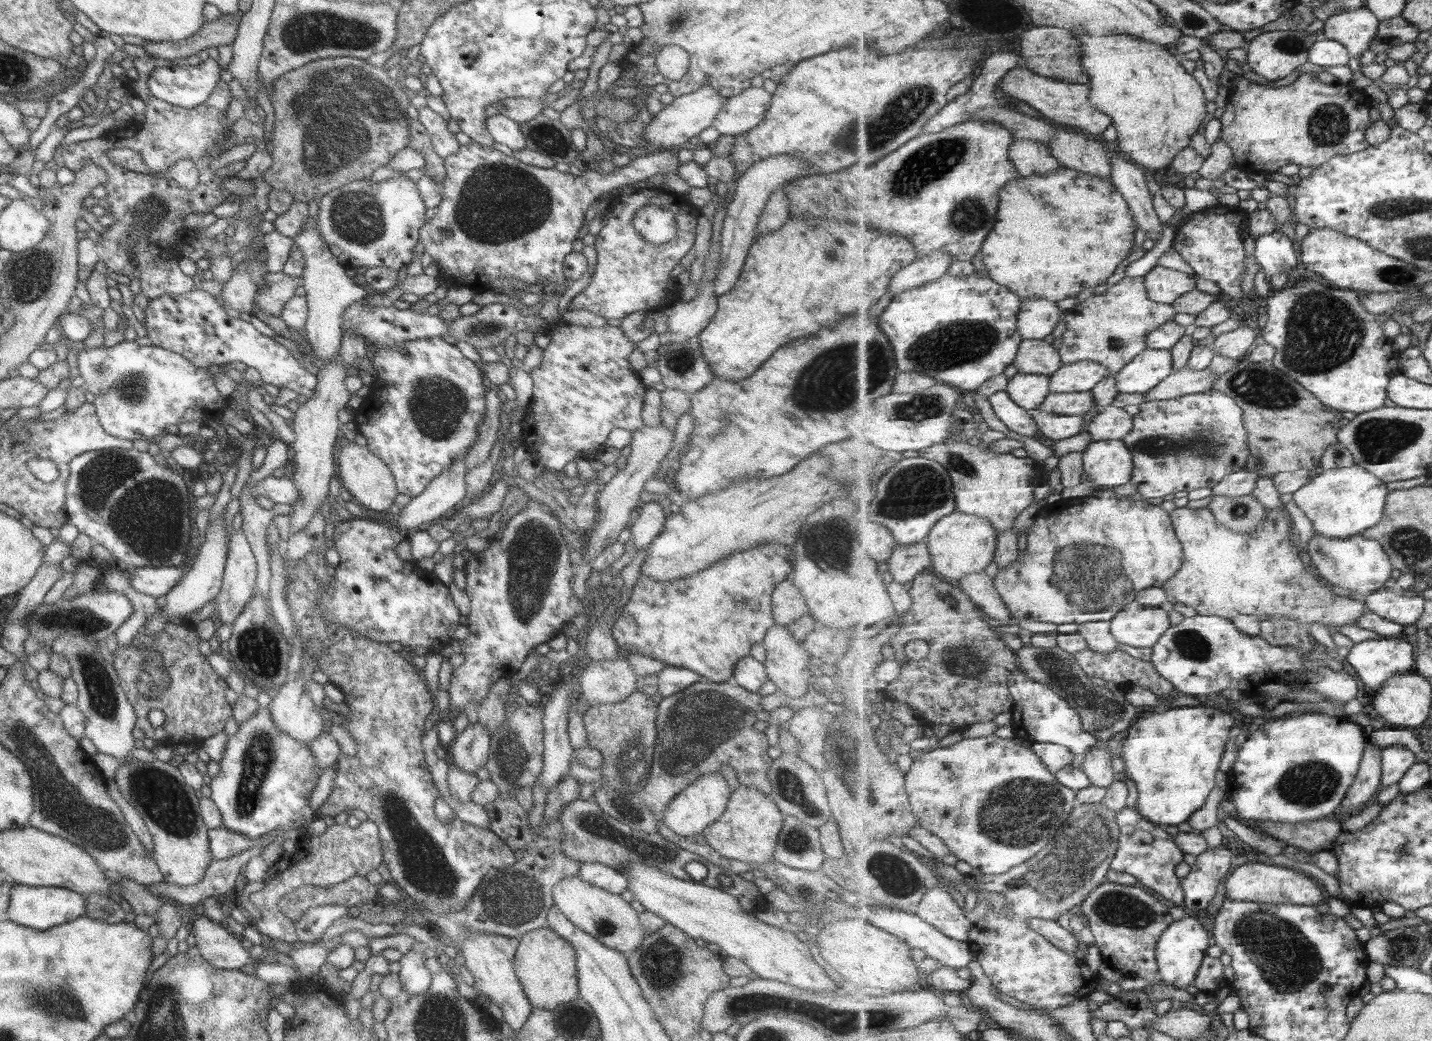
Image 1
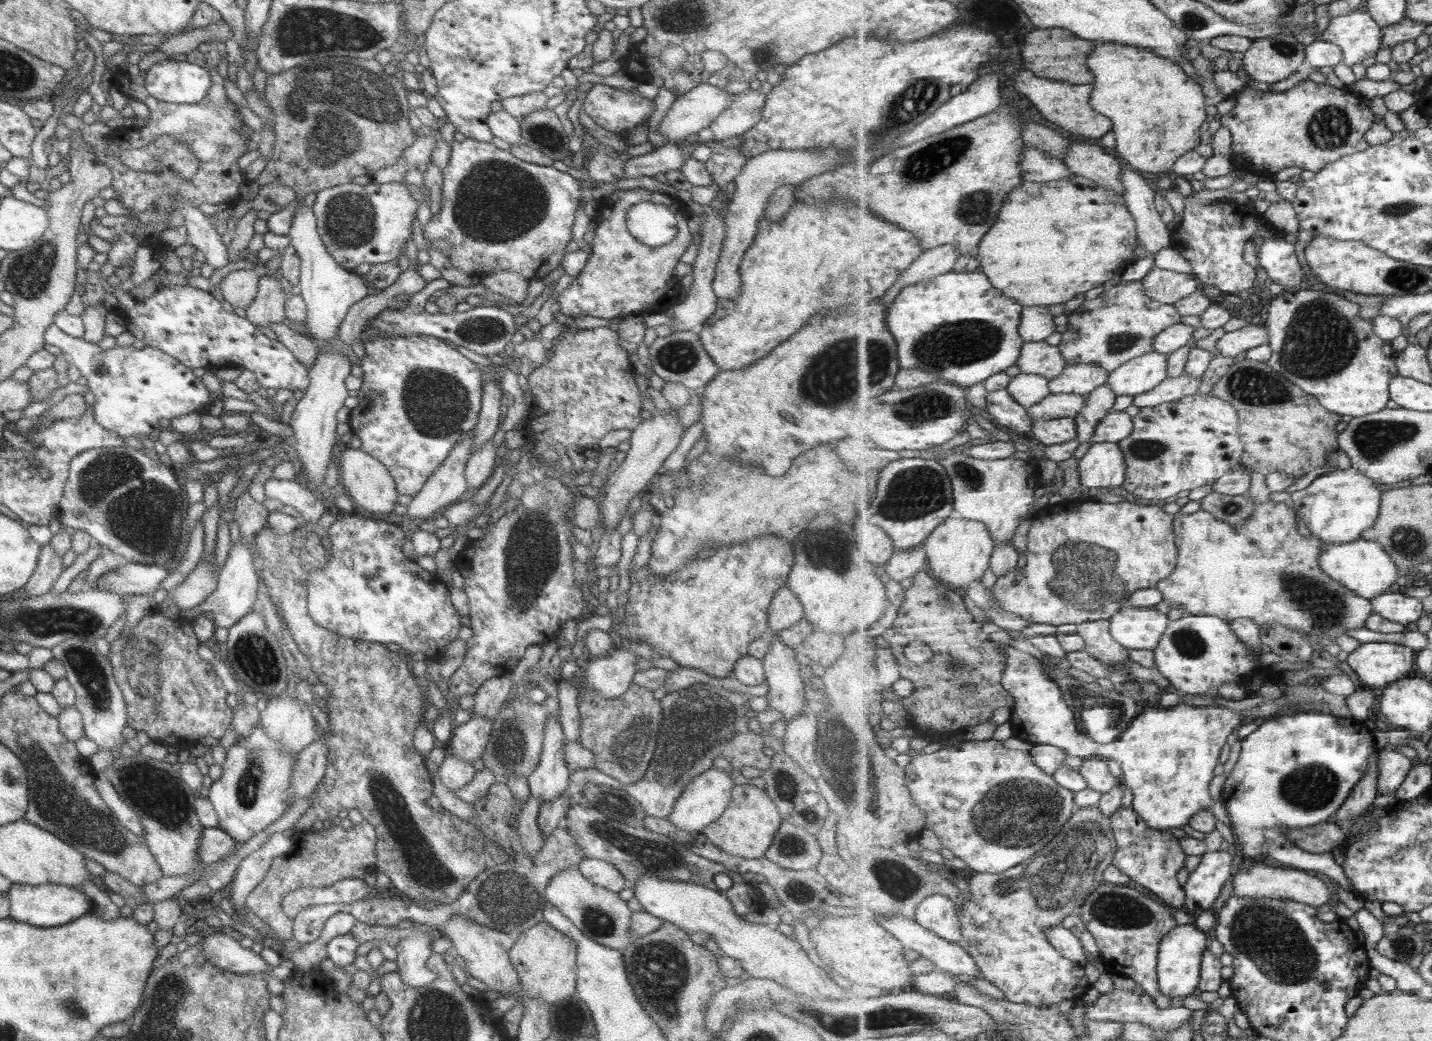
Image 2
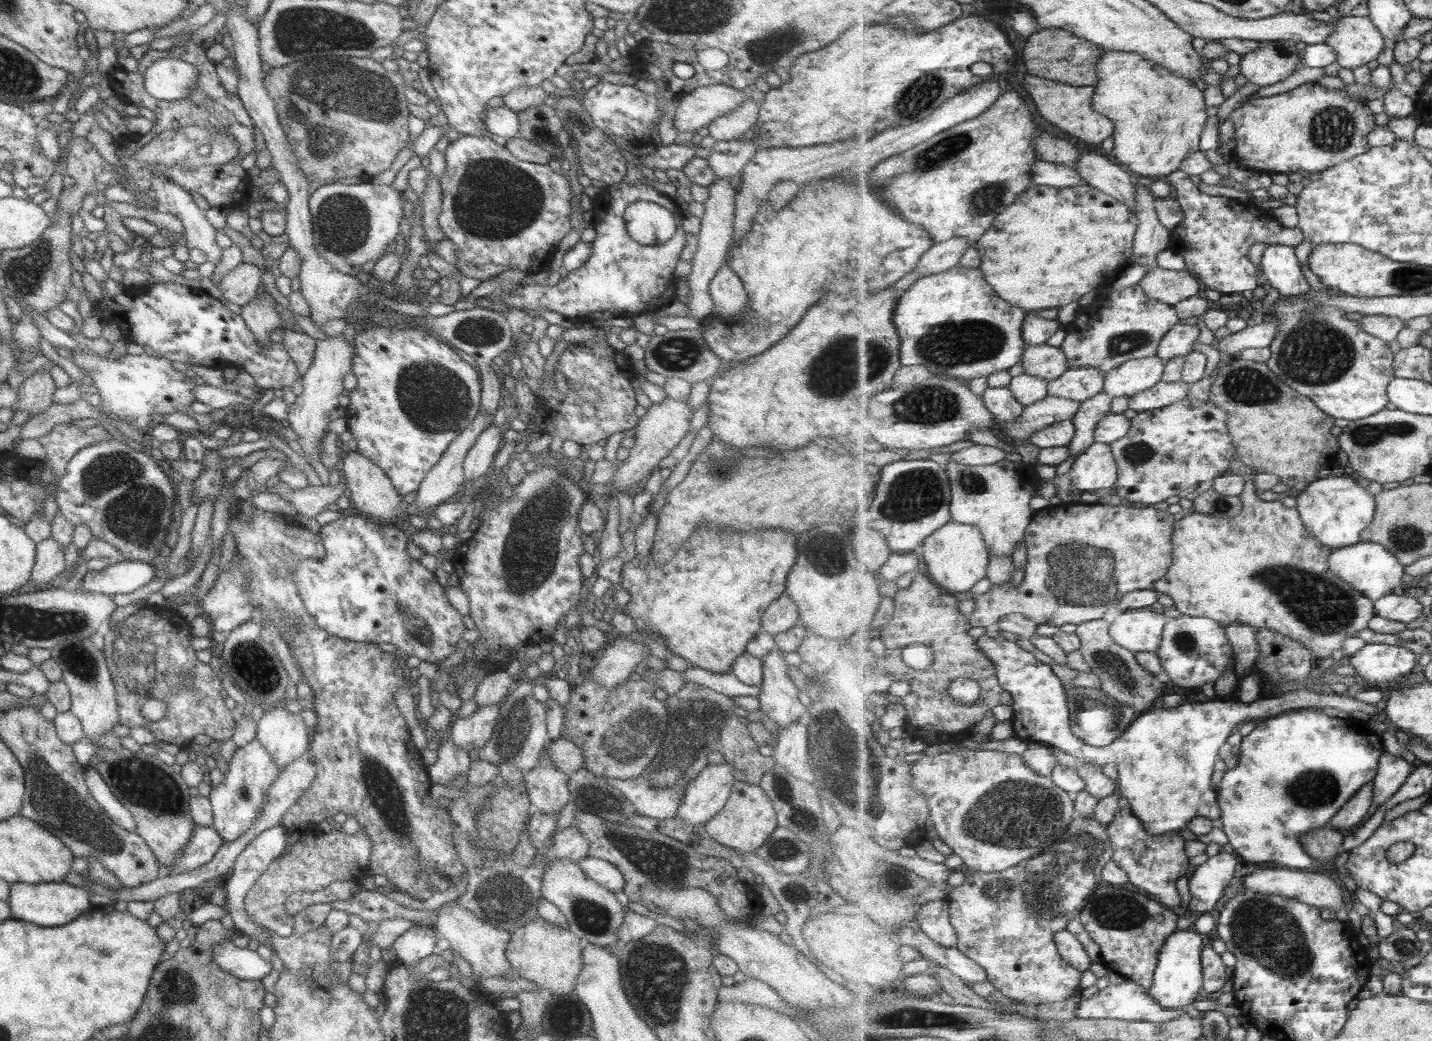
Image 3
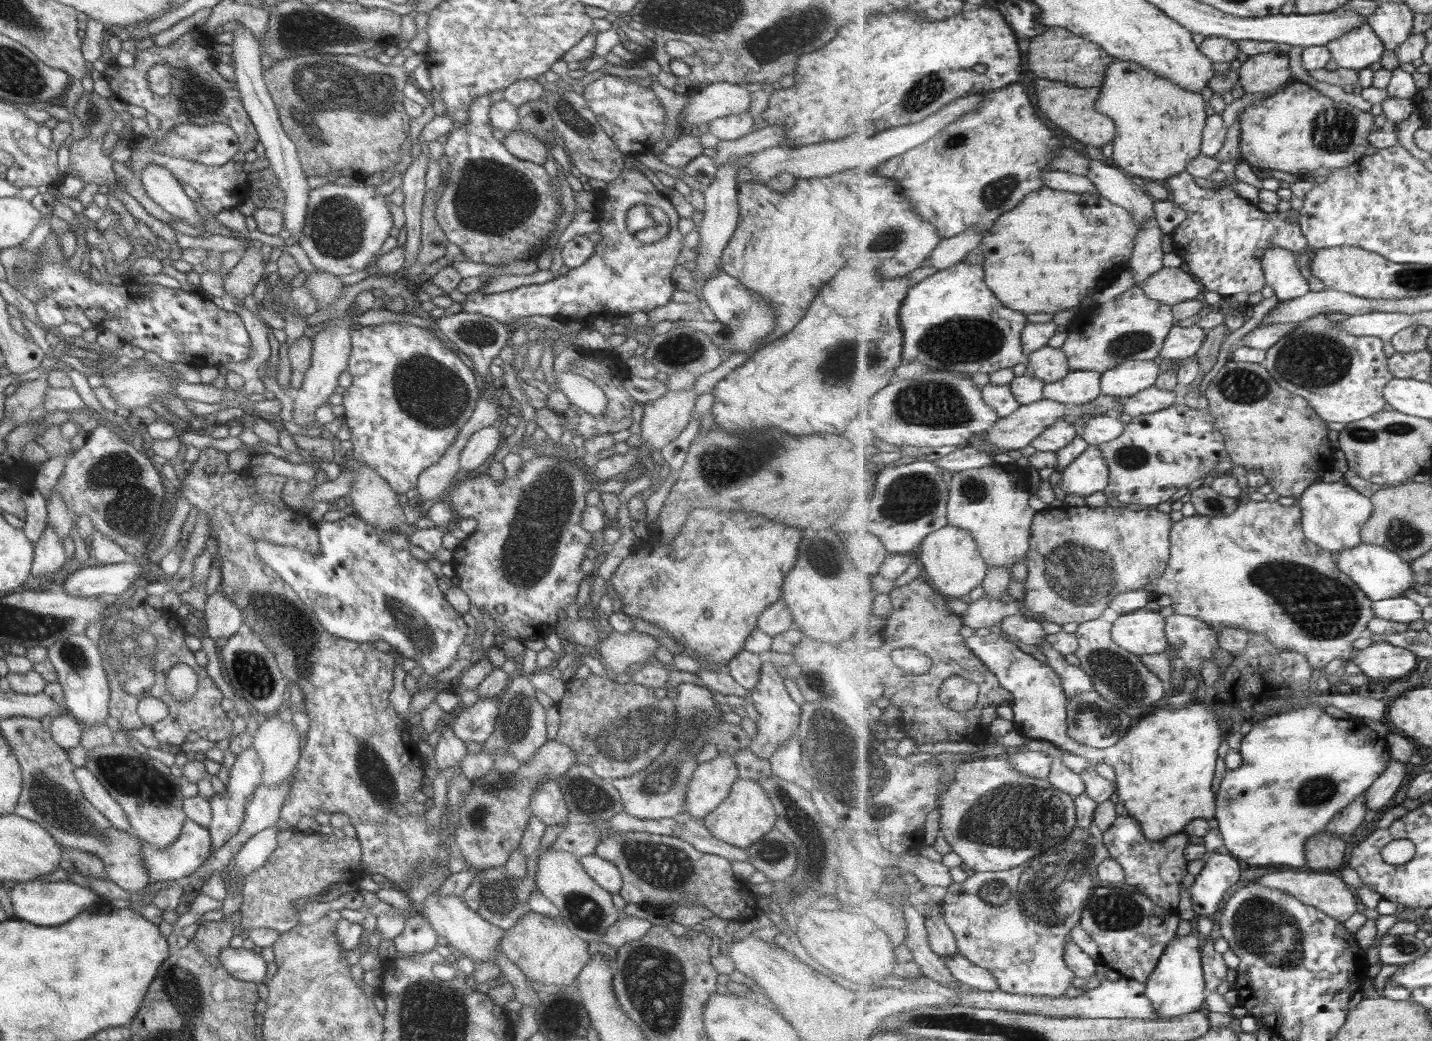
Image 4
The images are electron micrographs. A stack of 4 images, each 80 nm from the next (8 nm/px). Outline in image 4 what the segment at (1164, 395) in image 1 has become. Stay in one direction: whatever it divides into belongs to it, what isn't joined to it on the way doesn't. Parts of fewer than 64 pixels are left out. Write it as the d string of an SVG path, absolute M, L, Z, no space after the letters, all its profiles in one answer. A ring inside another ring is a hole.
M1155 384L1135 396L1124 397L1122 402L1125 404L1122 412L1132 418L1143 414L1155 414L1176 405L1177 399L1180 397L1178 392L1162 389Z

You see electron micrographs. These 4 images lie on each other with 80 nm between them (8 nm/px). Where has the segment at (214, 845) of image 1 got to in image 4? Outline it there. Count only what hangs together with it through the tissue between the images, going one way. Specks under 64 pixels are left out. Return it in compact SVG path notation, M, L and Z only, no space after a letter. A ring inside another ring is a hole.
M186 820L181 827L179 836L163 850L157 850L154 846L140 840L140 857L151 882L161 881L164 884L182 879L191 874L203 864L210 855L212 842L206 827L199 826L190 820Z

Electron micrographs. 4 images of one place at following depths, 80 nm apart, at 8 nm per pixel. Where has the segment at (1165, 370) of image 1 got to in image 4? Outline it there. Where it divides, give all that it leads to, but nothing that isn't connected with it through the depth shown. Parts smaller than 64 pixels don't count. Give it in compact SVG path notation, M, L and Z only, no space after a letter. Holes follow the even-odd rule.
M1156 360L1127 361L1102 373L1102 392L1109 396L1132 397L1155 385L1160 375Z

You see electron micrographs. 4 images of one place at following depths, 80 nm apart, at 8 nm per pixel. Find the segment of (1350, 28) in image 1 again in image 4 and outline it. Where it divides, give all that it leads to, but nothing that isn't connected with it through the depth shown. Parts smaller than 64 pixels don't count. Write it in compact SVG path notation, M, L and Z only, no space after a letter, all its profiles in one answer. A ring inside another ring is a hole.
M1367 21L1327 45L1337 65L1353 70L1363 70L1373 62L1379 62L1386 49L1381 37Z

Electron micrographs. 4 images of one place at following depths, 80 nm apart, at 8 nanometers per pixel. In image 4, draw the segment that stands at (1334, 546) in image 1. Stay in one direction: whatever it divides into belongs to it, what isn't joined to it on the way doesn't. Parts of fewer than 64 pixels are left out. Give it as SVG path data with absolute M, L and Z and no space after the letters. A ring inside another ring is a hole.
M1363 543L1355 548L1342 550L1335 555L1335 559L1339 570L1348 574L1373 602L1403 597L1405 590L1413 588L1411 584L1413 584L1414 574L1411 563L1387 547Z

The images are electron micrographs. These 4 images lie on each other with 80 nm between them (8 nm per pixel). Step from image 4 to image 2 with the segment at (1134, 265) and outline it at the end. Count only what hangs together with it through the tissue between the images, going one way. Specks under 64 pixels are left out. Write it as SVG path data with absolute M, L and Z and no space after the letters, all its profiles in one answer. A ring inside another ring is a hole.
M1125 165L1121 182L1125 186L1124 198L1127 207L1137 222L1138 240L1144 249L1139 259L1157 254L1160 250L1171 246L1172 229L1169 229L1155 207L1157 192L1150 181L1139 171Z

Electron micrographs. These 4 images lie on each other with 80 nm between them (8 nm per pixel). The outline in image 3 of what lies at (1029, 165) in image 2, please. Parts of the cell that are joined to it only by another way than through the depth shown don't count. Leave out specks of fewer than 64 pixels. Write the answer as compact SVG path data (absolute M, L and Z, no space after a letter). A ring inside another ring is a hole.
M1037 160L1033 168L1032 182L1040 185L1052 186L1054 188L1073 188L1079 186L1083 177L1077 170L1065 166L1065 164L1055 164L1047 160Z

